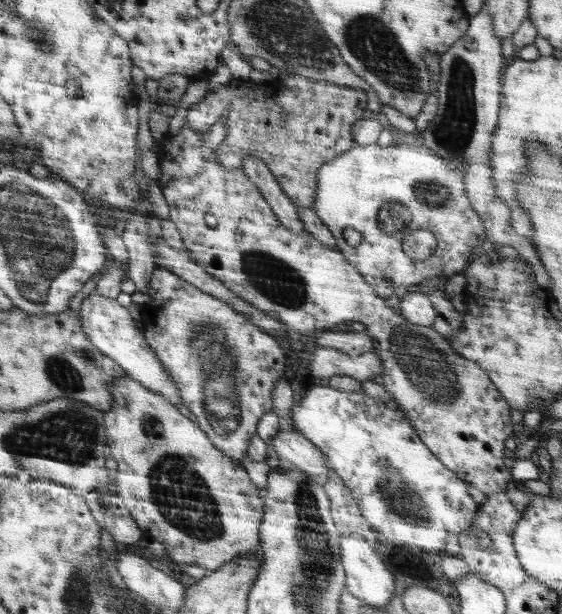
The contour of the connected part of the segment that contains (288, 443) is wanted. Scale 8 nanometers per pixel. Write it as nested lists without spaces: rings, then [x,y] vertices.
[[[279,430],[267,444],[271,445],[284,463],[298,467],[311,478],[320,481],[329,478],[329,466],[325,462],[325,456],[299,432]]]

